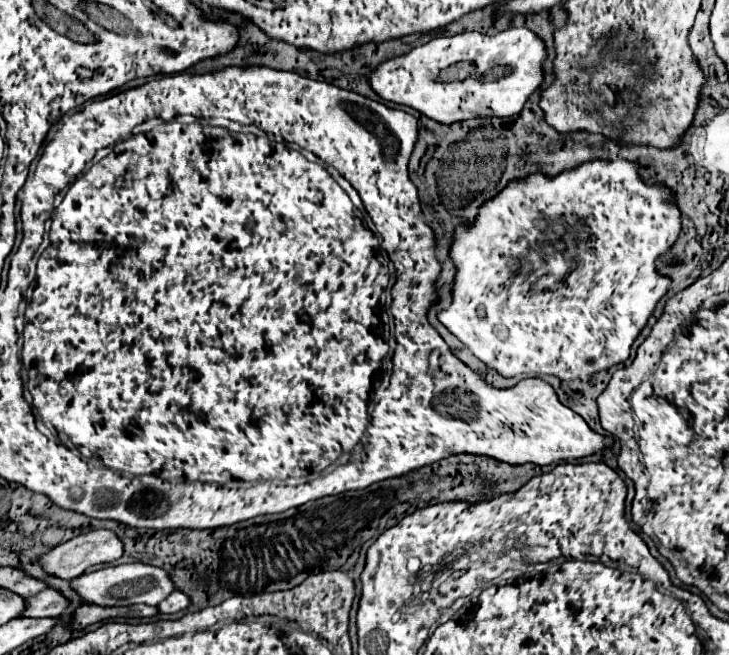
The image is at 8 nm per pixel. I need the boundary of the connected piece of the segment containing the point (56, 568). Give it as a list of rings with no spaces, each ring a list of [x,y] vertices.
[[[99,529],[99,531],[89,531],[85,535],[73,537],[71,541],[65,541],[53,549],[49,549],[47,553],[39,555],[39,565],[45,569],[47,575],[59,577],[59,579],[75,579],[79,575],[83,575],[89,567],[93,565],[101,565],[101,563],[111,563],[117,561],[123,555],[123,543],[119,541],[119,537],[113,531],[107,529]]]

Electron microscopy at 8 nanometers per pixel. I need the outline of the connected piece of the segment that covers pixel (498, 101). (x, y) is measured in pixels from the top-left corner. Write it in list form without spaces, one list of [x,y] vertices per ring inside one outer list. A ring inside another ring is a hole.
[[[509,27],[497,35],[459,33],[453,37],[435,37],[405,55],[379,63],[377,69],[369,73],[369,85],[383,101],[407,105],[441,125],[471,117],[509,117],[517,115],[527,97],[541,85],[543,59],[543,41],[525,27]],[[459,61],[471,61],[475,65],[475,73],[469,79],[459,83],[435,81],[441,69]],[[495,67],[503,67],[503,75],[489,79],[489,73]]]

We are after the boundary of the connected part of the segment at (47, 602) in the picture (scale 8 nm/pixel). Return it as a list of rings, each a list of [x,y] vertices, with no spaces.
[[[47,587],[43,589],[43,593],[25,599],[25,613],[21,613],[21,617],[31,617],[31,619],[59,617],[65,607],[67,607],[67,599],[55,589]]]

